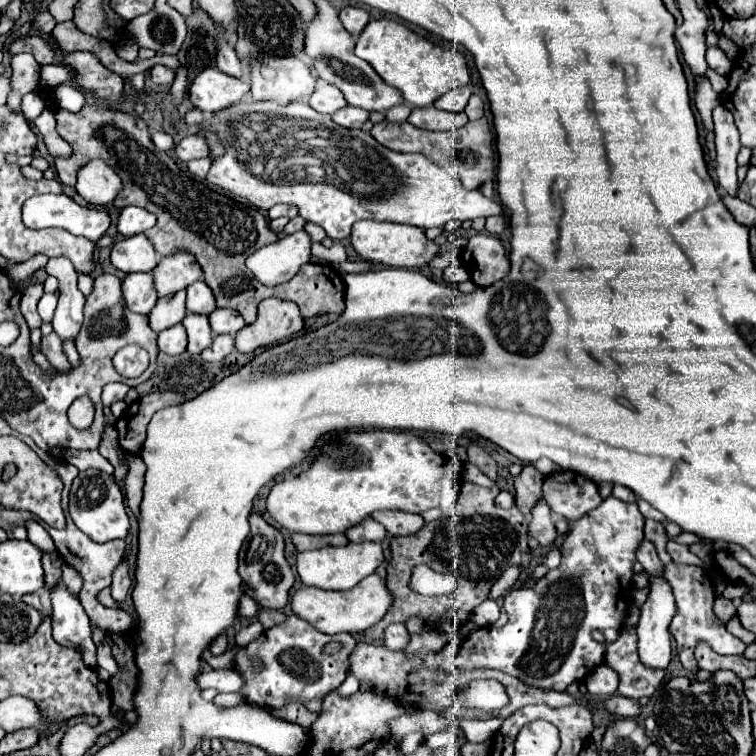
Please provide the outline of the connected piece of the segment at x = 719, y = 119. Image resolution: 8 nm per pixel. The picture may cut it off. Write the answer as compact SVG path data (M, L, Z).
M723 105L713 109L713 123L715 123L715 145L717 145L717 177L719 185L727 195L737 195L737 153L741 149L739 131L733 123L733 115Z

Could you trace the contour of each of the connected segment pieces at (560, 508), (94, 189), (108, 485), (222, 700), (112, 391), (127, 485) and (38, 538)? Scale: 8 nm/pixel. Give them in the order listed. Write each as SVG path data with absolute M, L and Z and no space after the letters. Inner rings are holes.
M553 473L543 481L543 499L553 513L577 521L601 505L597 485L577 473Z
M93 159L79 169L75 189L91 205L109 205L121 191L117 173L103 159Z
M87 469L81 471L71 487L71 497L69 497L69 513L73 523L89 535L97 543L113 541L113 539L125 539L129 531L129 517L125 513L125 503L123 503L123 493L117 487L115 479L103 471L97 469Z
M219 693L213 703L219 707L237 707L243 703L243 697L239 693Z
M109 383L103 387L103 405L113 405L115 401L123 401L129 387L125 383Z
M125 453L127 459L127 475L123 479L126 504L139 517L139 503L141 503L141 489L143 489L143 461L137 455Z
M29 521L29 523L27 523L27 533L29 533L29 541L31 541L35 547L39 547L43 553L53 553L53 551L55 551L55 545L53 545L51 537L47 535L47 531L45 531L39 523Z

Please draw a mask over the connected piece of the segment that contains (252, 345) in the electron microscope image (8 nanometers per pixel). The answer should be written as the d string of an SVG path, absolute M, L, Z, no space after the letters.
M269 297L259 303L257 321L245 325L235 335L235 347L239 353L251 353L257 347L271 347L295 335L297 331L301 331L301 327L303 317L297 303Z

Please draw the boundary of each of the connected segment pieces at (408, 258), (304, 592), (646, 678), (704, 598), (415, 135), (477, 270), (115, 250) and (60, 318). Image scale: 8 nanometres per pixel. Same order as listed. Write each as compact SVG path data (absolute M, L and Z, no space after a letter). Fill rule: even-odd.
M373 219L357 221L353 225L351 243L363 261L369 261L373 265L385 265L385 267L419 269L423 265L429 265L437 255L441 255L441 247L435 241L429 241L419 227L383 223L383 221L373 221Z
M369 575L349 591L323 591L315 587L301 587L291 597L291 609L299 619L313 623L321 633L357 633L373 627L389 609L393 597L379 575Z
M635 627L633 631L623 631L615 643L607 645L605 663L609 663L609 667L619 675L619 695L635 701L639 697L651 697L665 677L665 671L657 671L641 663L637 655Z
M671 563L671 565L665 567L665 579L669 581L669 585L673 589L675 605L677 605L675 617L673 617L673 621L669 625L669 631L677 641L677 653L679 653L679 659L681 659L685 669L697 671L693 651L695 651L697 643L701 643L701 641L707 643L715 653L721 653L721 655L739 655L739 653L745 651L747 645L743 641L737 641L737 637L733 637L725 629L725 623L721 623L715 617L715 613L713 613L713 599L715 599L713 585L711 585L711 579L703 573L701 567Z
M481 117L477 121L469 121L465 127L457 131L443 131L433 133L425 129L417 129L411 123L391 123L381 121L373 125L371 135L387 149L399 151L399 153L421 153L439 167L445 167L445 171L453 171L459 175L465 189L479 189L485 181L491 181L495 177L495 153L493 153L493 135L487 125L487 119Z
M475 233L473 237L469 237L467 253L469 253L467 255L469 261L465 261L465 263L471 265L471 271L469 271L471 273L471 281L475 285L479 285L479 287L489 287L489 285L501 281L509 273L509 259L505 255L505 249L503 249L501 241L495 239L493 235L489 235L489 233Z
M139 233L133 237L119 239L111 247L111 263L125 273L147 273L157 265L157 251L153 249L151 241Z
M49 259L45 265L48 275L59 279L59 303L53 317L53 329L61 339L75 339L83 323L85 297L77 289L77 271L69 259Z

